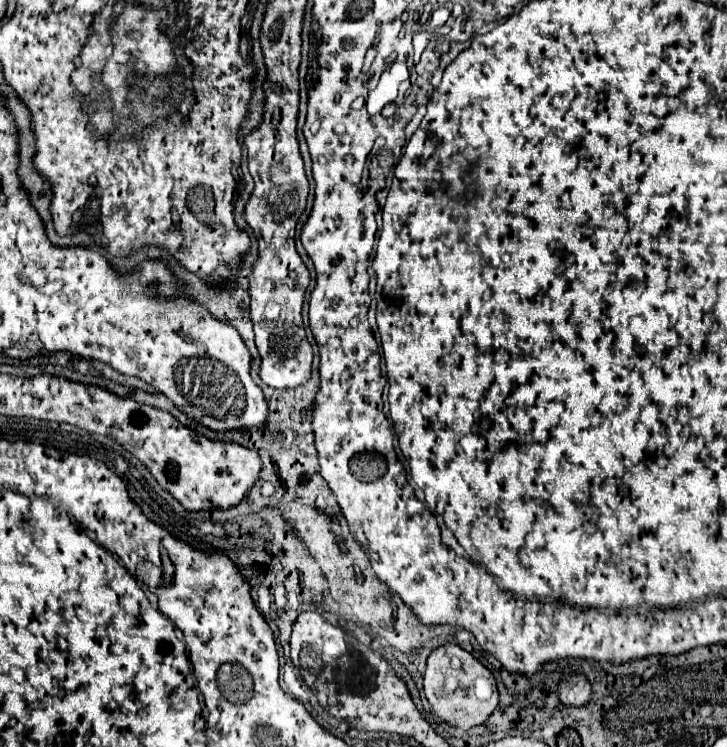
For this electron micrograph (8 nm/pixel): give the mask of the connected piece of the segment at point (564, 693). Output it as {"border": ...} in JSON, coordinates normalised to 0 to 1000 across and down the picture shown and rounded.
{"border":[[[801,902],[779,905],[768,918],[768,929],[779,945],[806,945],[814,937],[814,916]]]}

